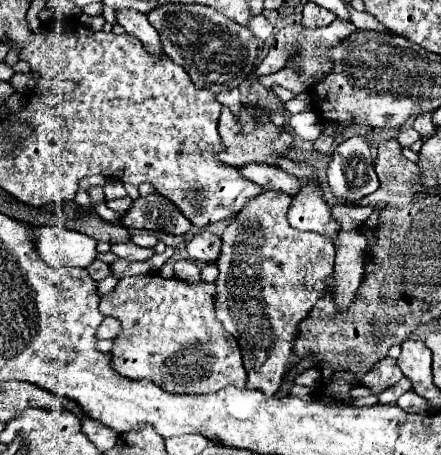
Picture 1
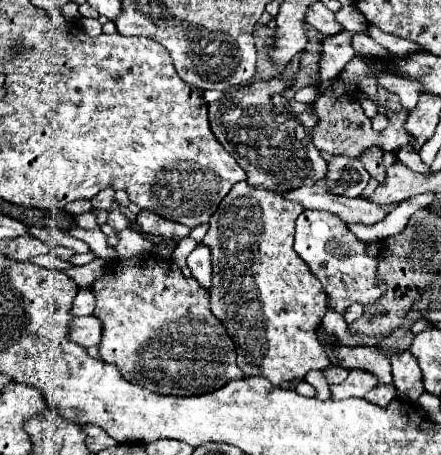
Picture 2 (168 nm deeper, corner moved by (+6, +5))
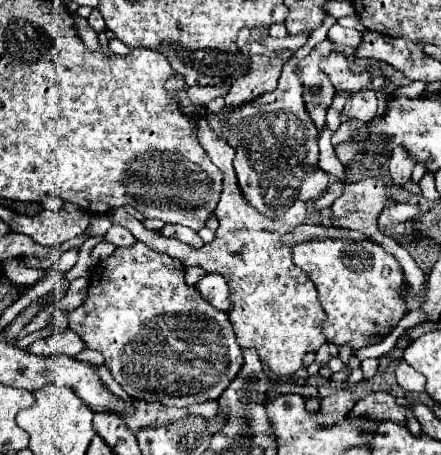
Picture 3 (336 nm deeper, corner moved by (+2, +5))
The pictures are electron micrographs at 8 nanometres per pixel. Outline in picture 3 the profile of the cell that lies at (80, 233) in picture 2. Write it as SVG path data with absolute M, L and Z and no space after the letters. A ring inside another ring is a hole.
M42 211L40 215L26 217L26 215L14 215L14 221L10 223L12 231L24 233L32 237L34 241L42 245L62 245L70 241L72 237L82 235L88 229L90 215L86 211Z

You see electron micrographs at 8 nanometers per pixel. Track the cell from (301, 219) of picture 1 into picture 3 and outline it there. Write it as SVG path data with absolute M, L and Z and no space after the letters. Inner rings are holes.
M330 237L310 239L304 243L298 243L292 249L292 259L300 269L304 269L310 275L310 279L318 291L318 301L322 303L322 307L328 315L328 319L324 323L324 335L334 345L348 343L354 349L366 347L370 335L388 335L398 325L404 311L408 309L406 301L400 299L400 287L404 287L402 267L398 265L398 261L392 255L382 251L382 247L376 245L374 241L330 239Z

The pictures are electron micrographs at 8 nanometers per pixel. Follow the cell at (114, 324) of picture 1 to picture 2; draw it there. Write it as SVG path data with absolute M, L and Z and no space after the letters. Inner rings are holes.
M92 315L74 317L68 325L68 337L80 347L94 347L100 343L100 323Z

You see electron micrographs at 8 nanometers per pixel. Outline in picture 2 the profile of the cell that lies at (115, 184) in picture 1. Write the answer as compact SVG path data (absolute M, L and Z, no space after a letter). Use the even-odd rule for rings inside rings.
M116 203L116 209L110 211L110 215L108 215L108 225L114 227L116 231L122 231L122 229L126 229L126 221L128 221L128 219L120 213L120 205Z

